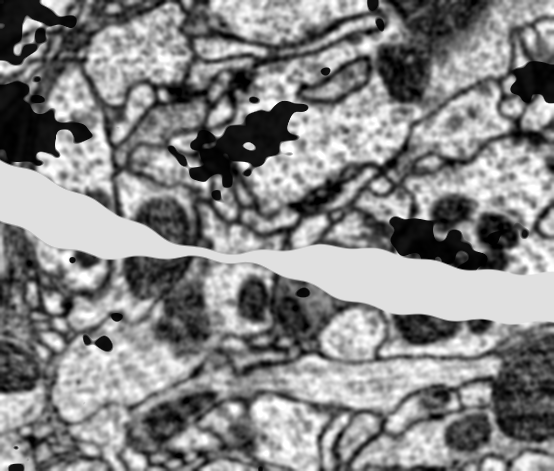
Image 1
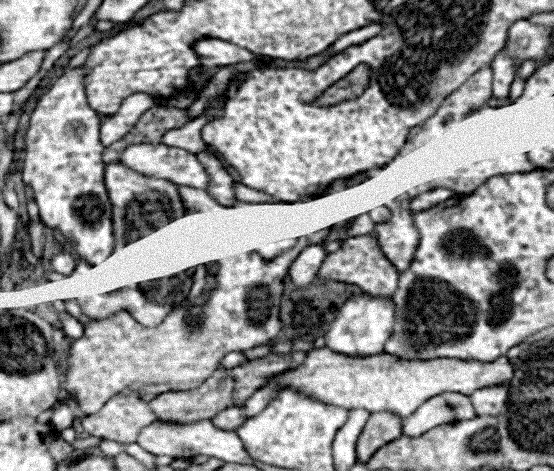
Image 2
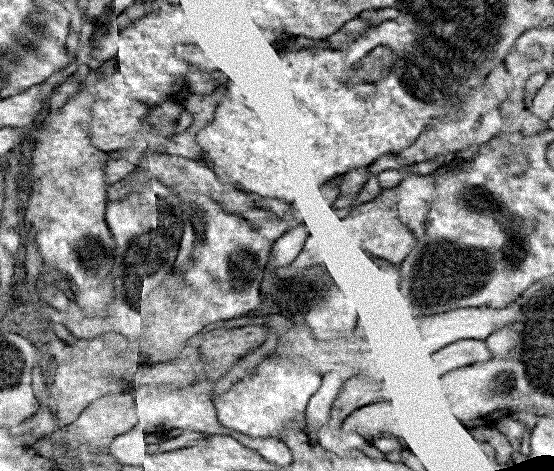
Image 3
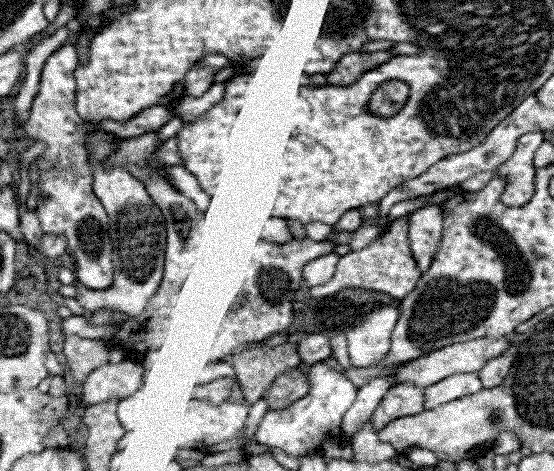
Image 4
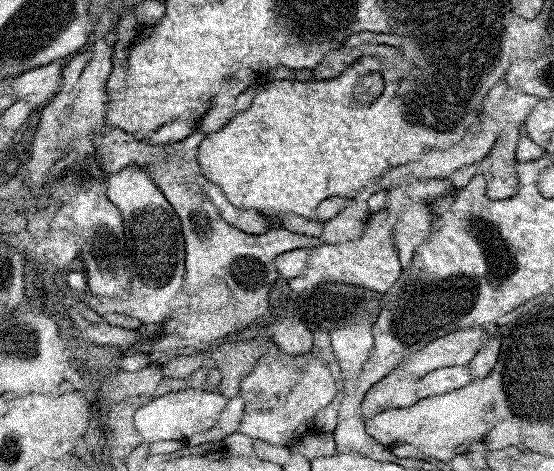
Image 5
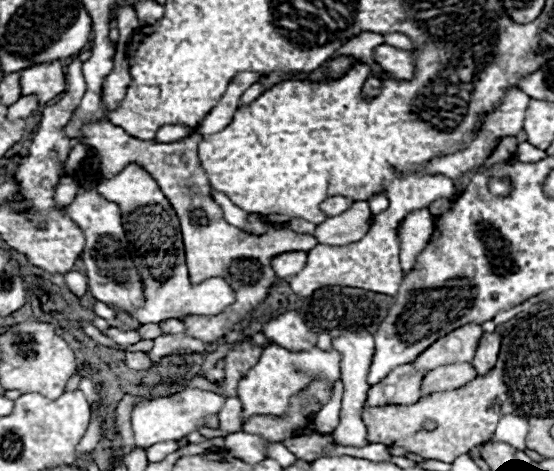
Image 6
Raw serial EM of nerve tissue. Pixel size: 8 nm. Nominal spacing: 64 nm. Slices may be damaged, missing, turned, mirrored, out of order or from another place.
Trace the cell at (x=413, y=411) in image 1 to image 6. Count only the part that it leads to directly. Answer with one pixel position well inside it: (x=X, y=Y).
(x=443, y=379)

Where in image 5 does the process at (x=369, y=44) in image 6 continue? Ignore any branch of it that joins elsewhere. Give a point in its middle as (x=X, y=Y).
(x=358, y=40)

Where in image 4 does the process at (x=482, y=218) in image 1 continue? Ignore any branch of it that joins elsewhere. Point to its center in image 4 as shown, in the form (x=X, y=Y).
(x=497, y=266)

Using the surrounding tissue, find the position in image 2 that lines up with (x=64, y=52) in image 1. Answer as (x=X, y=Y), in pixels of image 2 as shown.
(x=54, y=68)

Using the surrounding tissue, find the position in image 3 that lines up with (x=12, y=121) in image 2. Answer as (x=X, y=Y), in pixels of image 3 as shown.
(x=13, y=159)

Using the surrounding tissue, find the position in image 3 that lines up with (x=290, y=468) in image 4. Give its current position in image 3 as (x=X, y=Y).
(x=252, y=452)

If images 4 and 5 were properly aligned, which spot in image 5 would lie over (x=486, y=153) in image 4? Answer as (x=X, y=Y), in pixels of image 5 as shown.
(x=465, y=145)

